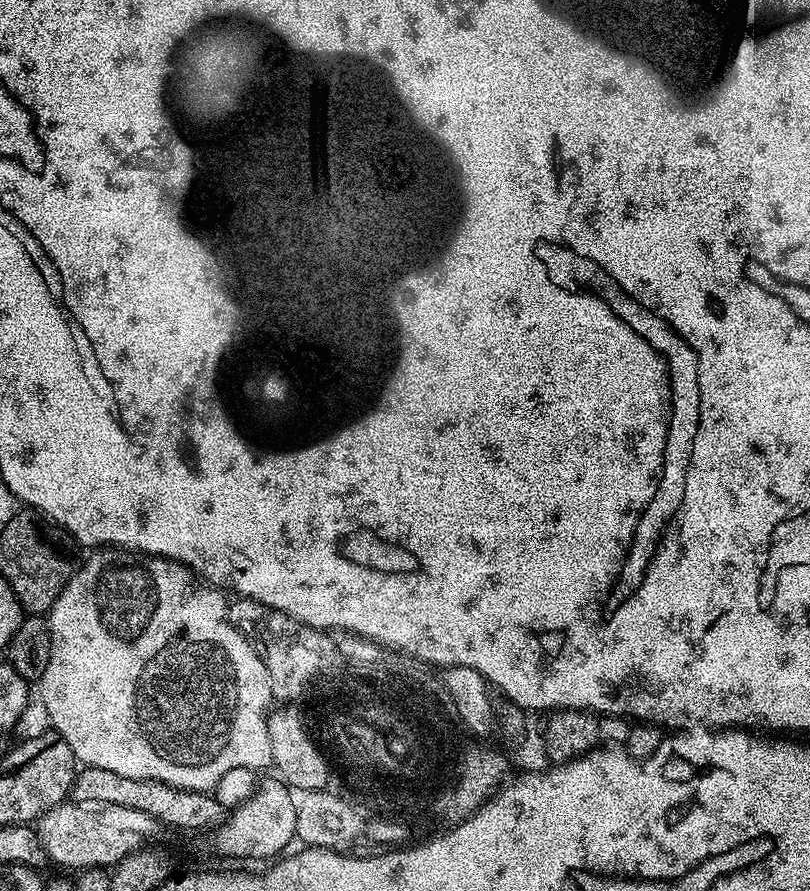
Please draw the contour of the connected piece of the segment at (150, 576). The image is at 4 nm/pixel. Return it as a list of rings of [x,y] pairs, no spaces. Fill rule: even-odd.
[[[101,546],[87,553],[89,556],[85,558],[84,565],[77,567],[72,573],[70,582],[62,590],[62,594],[58,594],[58,598],[54,602],[54,606],[46,613],[46,619],[50,632],[50,660],[46,665],[46,670],[38,679],[40,693],[38,699],[42,706],[46,708],[49,715],[51,727],[59,739],[66,742],[70,746],[70,750],[76,756],[77,761],[81,765],[97,768],[98,770],[110,770],[114,774],[122,774],[122,778],[134,778],[135,780],[153,780],[154,782],[162,782],[171,788],[181,788],[182,790],[194,790],[195,792],[211,793],[215,789],[216,784],[222,778],[222,774],[227,774],[229,770],[235,770],[237,766],[250,768],[253,770],[261,770],[260,768],[268,768],[271,765],[270,735],[267,729],[270,709],[274,704],[272,694],[272,683],[270,682],[270,674],[266,674],[266,666],[262,666],[262,658],[256,653],[256,648],[252,645],[252,641],[248,639],[244,633],[239,632],[237,628],[228,620],[229,601],[224,600],[225,593],[221,589],[211,586],[200,586],[204,588],[195,588],[192,585],[194,581],[193,573],[189,572],[183,564],[179,564],[177,560],[165,560],[163,556],[146,556],[137,554],[131,550],[125,550],[119,546]]]

